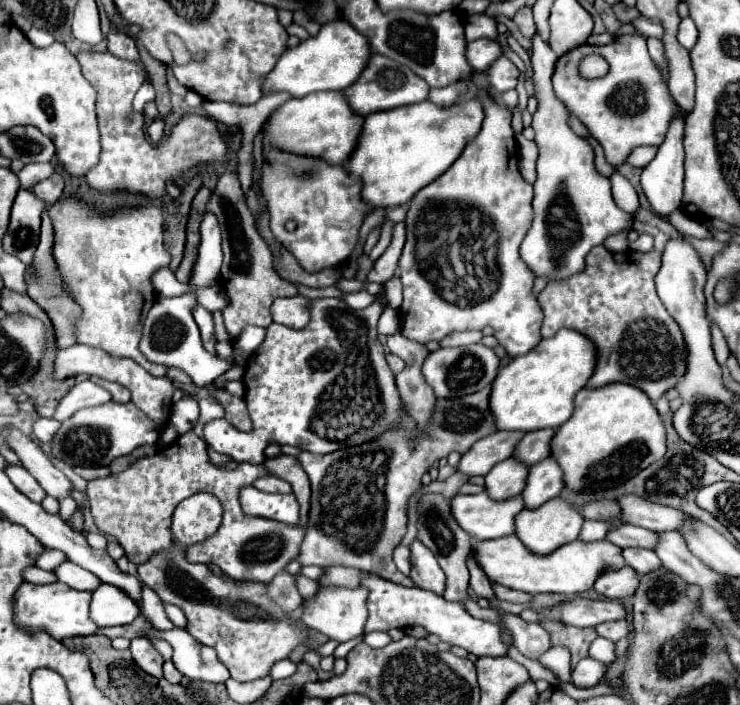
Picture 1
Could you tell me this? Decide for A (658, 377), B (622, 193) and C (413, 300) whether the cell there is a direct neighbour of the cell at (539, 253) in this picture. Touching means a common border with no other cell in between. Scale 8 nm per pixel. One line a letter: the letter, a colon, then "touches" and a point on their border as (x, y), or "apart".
A: touches (579, 271)
B: touches (616, 202)
C: touches (526, 234)

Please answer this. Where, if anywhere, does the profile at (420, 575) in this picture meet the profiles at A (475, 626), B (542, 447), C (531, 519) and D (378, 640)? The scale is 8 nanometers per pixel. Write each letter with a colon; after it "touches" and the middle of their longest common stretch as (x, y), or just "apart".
A: touches (427, 590)
B: apart
C: apart
D: apart

